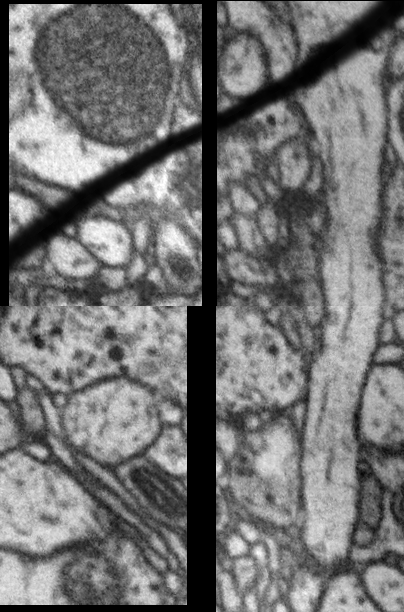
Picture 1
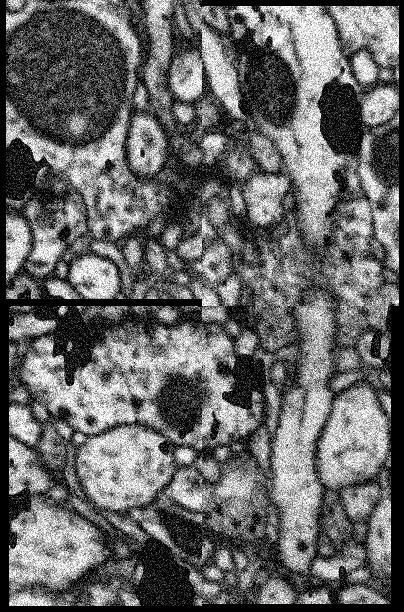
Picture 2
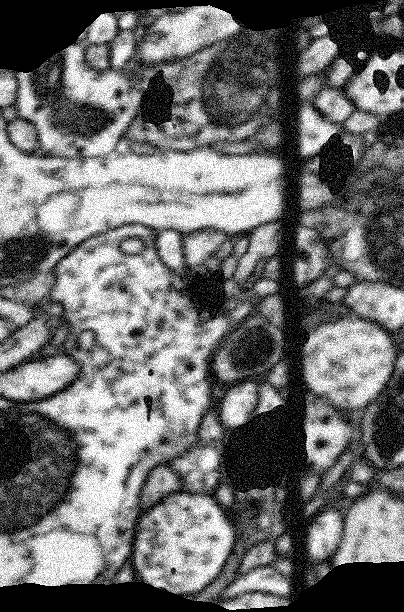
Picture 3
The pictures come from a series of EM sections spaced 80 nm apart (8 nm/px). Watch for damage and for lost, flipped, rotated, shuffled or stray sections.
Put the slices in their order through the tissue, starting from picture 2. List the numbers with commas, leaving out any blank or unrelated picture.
2, 1, 3

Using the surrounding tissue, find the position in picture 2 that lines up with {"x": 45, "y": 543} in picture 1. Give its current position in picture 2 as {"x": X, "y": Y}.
{"x": 69, "y": 586}

